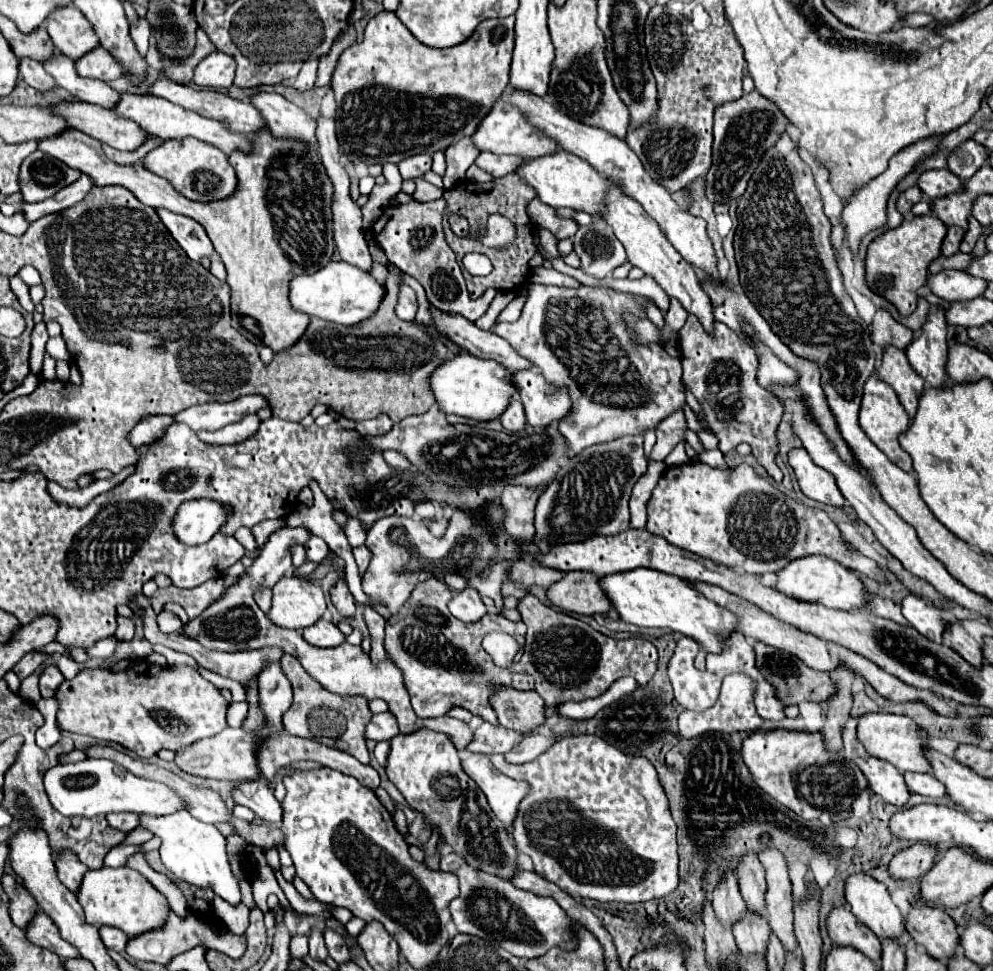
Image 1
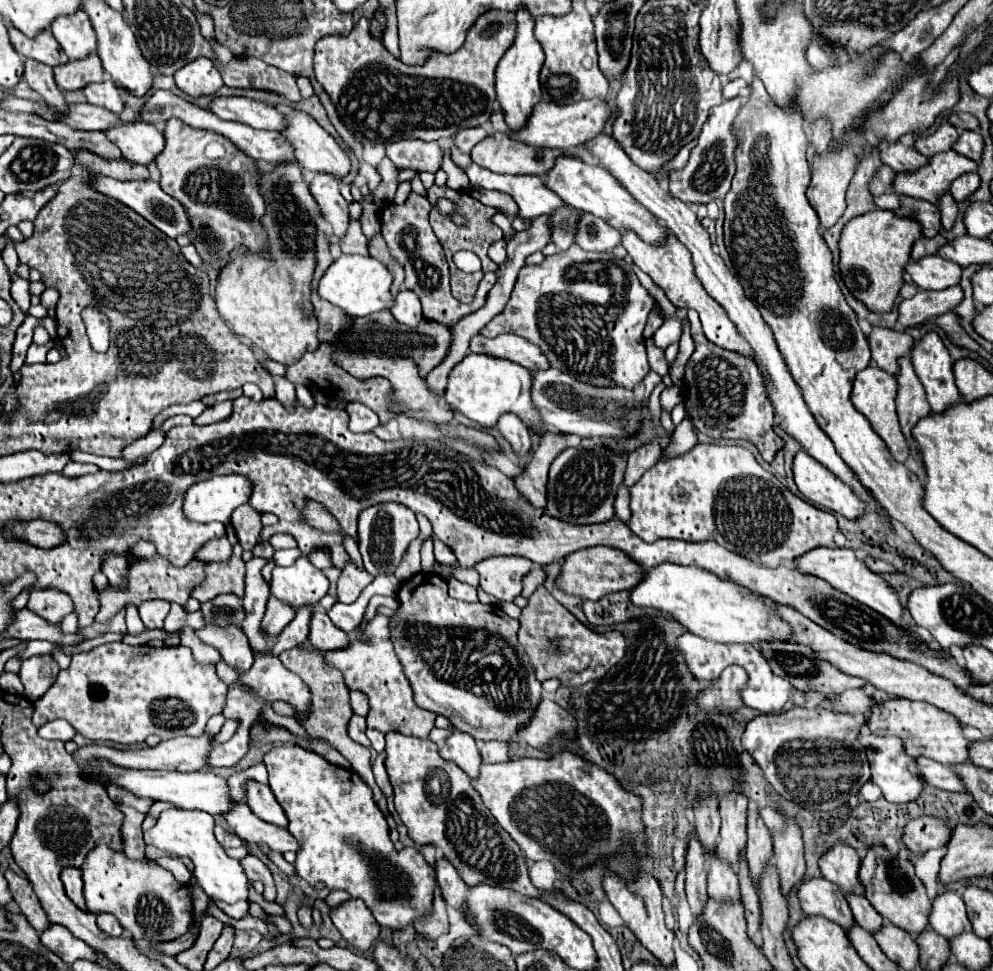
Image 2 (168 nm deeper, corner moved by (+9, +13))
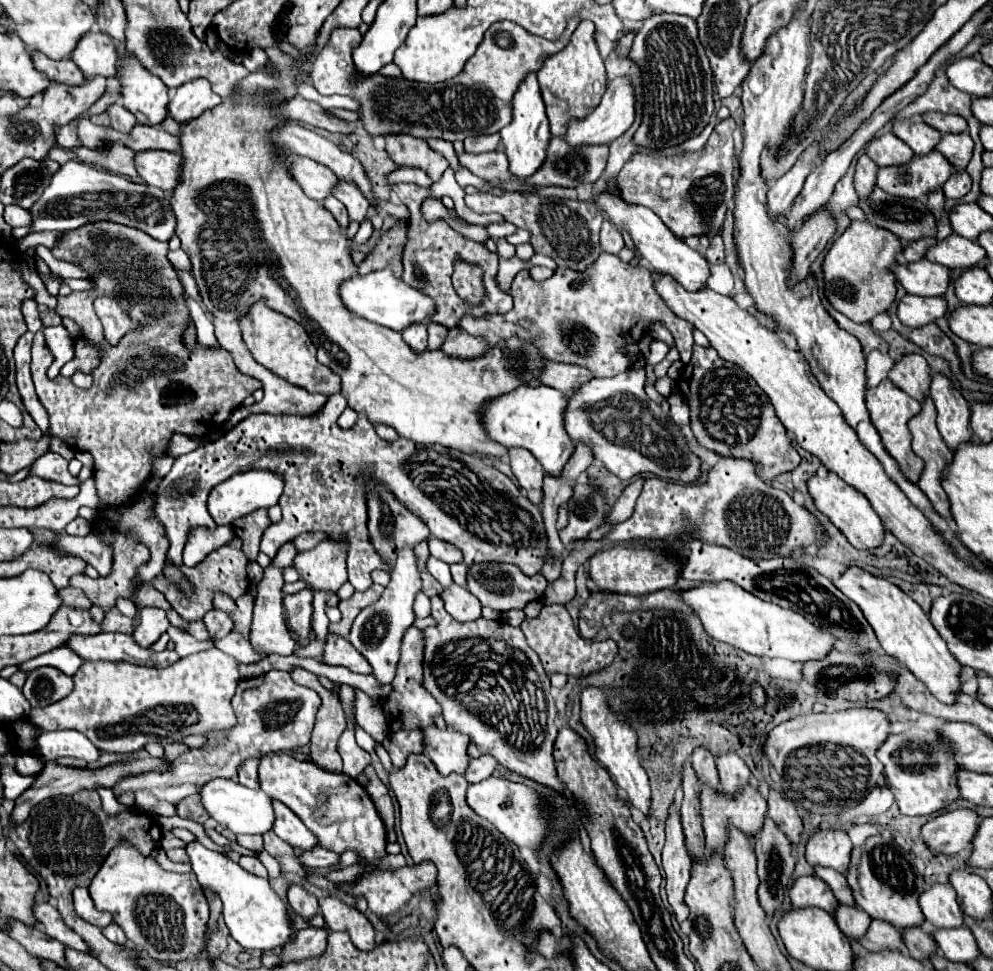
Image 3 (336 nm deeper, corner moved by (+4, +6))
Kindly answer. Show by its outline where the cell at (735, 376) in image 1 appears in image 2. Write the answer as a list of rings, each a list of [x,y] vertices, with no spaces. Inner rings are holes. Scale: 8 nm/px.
[[[687,311],[687,317],[691,321],[695,351],[685,365],[685,405],[697,431],[713,439],[747,439],[759,449],[761,457],[771,463],[775,453],[783,447],[783,439],[773,433],[775,413],[765,397],[755,361],[707,341],[695,311]]]

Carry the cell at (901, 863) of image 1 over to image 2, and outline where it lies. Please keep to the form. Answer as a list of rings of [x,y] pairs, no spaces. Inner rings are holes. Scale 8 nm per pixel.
[[[919,817],[907,823],[903,831],[903,843],[911,853],[925,853],[929,849],[939,849],[949,841],[951,827],[935,817]]]

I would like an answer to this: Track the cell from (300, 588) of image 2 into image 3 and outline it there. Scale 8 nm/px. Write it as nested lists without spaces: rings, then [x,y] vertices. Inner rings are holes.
[[[346,536],[326,538],[316,548],[300,552],[294,560],[294,568],[312,590],[338,592],[338,588],[348,580]]]

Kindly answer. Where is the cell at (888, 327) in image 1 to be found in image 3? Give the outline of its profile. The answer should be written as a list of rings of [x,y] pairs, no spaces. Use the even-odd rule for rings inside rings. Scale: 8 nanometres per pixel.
[[[908,354],[894,364],[888,378],[914,400],[924,402],[930,396],[930,368],[920,354]]]

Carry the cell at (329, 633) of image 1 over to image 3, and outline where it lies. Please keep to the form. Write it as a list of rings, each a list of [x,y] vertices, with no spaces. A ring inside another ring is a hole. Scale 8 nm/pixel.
[[[330,634],[326,640],[324,660],[330,666],[344,666],[358,674],[372,674],[372,668],[364,660],[364,656],[354,646],[350,646],[350,642],[346,638],[340,638],[334,634]]]

